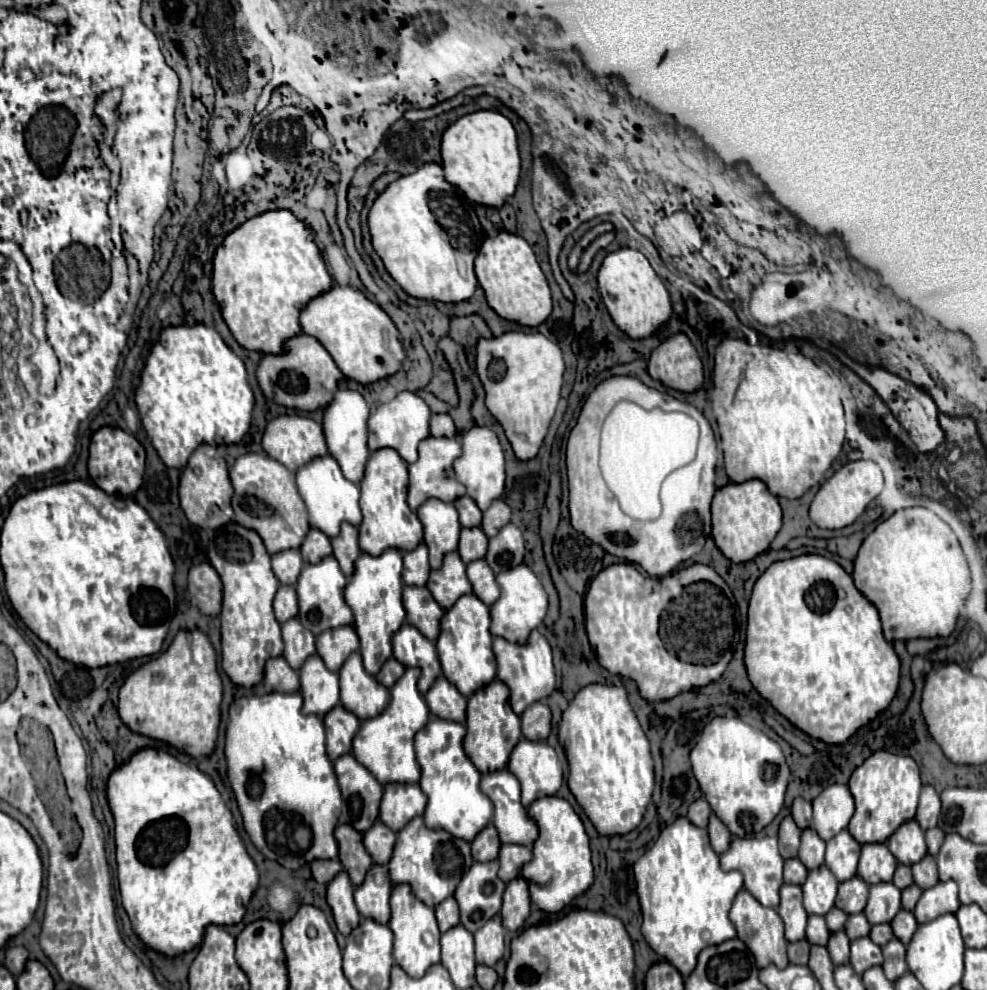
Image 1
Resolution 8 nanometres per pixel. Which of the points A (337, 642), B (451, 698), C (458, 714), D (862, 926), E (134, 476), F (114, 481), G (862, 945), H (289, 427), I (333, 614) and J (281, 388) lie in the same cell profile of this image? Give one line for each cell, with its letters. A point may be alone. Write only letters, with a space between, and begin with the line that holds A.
A
B C
D
E F
G
H
I
J

